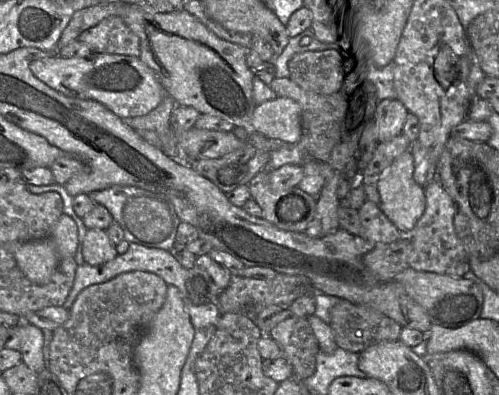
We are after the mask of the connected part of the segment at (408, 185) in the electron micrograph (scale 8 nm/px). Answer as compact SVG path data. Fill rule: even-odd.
M407 151L380 176L380 208L403 234L409 234L426 207L425 188L414 179L414 157Z

